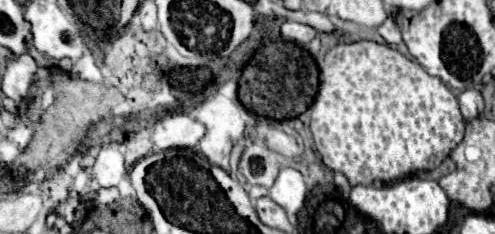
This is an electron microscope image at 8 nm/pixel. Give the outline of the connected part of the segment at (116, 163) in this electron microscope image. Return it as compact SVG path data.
M108 146L96 154L96 162L92 166L92 176L102 188L112 188L118 186L126 178L126 166L124 158L116 158Z

